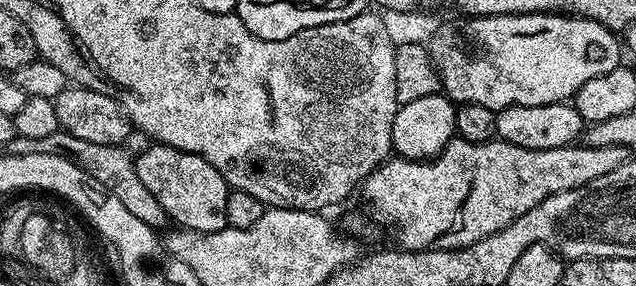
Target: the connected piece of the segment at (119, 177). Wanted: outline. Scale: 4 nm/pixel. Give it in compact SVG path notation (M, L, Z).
M60 132L53 136L45 136L45 140L37 140L33 143L33 150L37 154L56 154L68 158L73 164L77 164L77 168L81 168L84 174L93 176L93 180L97 180L109 193L117 196L117 200L121 200L121 204L125 204L125 208L129 208L129 212L133 212L133 216L137 216L137 220L144 224L149 224L153 228L168 225L169 219L165 208L161 208L153 192L145 188L141 176L137 176L135 158L127 155L123 146L89 144L89 140L77 140L77 136Z

